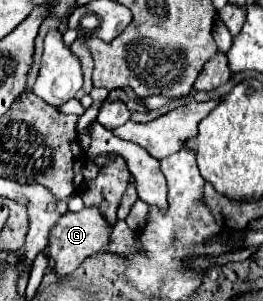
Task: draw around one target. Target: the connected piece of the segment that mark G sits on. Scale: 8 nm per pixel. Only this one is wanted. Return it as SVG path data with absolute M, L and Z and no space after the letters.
M84 208L78 214L66 212L58 224L50 230L48 234L48 246L46 246L46 256L52 262L52 270L58 278L70 276L88 256L96 252L104 252L108 248L108 238L110 238L110 226L100 214L98 208Z

